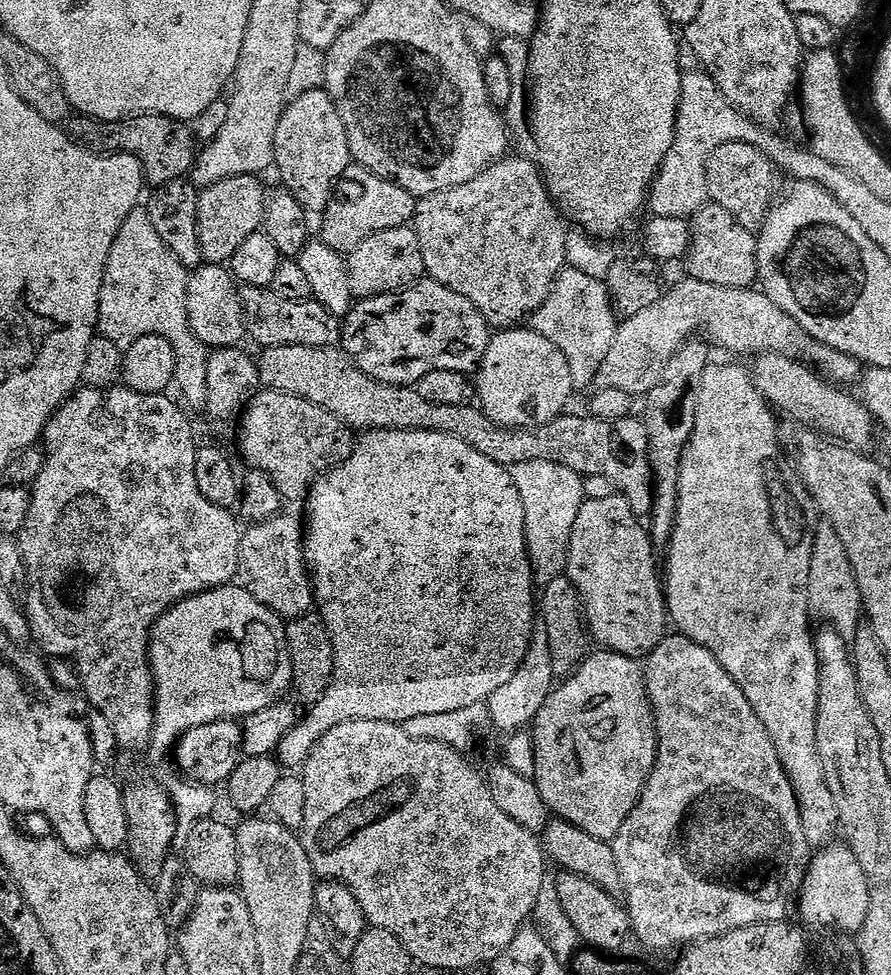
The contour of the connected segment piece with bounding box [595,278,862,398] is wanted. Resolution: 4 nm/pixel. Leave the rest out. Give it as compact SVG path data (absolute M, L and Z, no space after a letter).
M683 278L665 291L664 297L654 306L642 310L635 318L619 321L614 346L606 354L596 375L595 387L599 390L626 390L633 398L644 398L662 378L666 362L688 340L697 335L699 328L709 332L713 345L721 344L728 352L751 357L765 352L782 352L803 358L815 371L836 386L855 385L862 365L849 352L834 350L808 335L790 314L786 314L763 291L752 288L723 288L710 286L691 278Z

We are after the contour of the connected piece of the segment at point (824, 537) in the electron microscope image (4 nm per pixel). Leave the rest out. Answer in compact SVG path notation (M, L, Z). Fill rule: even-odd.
M827 526L816 528L816 541L810 558L808 607L817 621L824 620L820 622L845 638L855 637L865 619L858 578L854 578L854 566L850 566L850 558L846 554L846 548L842 546L842 540L836 536L836 531Z

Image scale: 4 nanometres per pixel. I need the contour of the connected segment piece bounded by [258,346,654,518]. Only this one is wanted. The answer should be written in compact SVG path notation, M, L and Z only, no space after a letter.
M278 346L266 348L259 353L260 382L265 389L274 392L285 392L298 398L306 398L314 402L314 406L322 406L330 414L334 414L353 430L381 432L382 430L406 430L407 432L441 432L450 434L466 446L478 450L490 462L511 469L522 466L522 462L554 462L558 466L566 466L574 470L581 478L601 476L610 482L613 489L624 497L624 501L635 510L636 515L644 518L651 513L654 481L648 439L643 419L629 418L618 422L606 422L602 418L594 418L590 414L584 416L568 416L562 414L556 420L546 422L537 428L507 428L494 422L485 414L484 409L470 406L434 406L434 402L426 402L416 393L415 387L399 384L382 384L370 378L339 347L311 348L310 346Z

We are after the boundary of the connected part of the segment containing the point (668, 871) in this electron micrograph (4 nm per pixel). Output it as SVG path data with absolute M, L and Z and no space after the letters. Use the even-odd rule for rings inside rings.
M679 634L665 635L659 646L646 658L644 684L648 687L648 699L652 701L652 714L656 717L656 764L648 781L644 784L642 794L634 806L634 810L622 822L622 830L610 841L614 850L614 858L618 862L620 882L623 895L628 895L626 907L632 920L632 931L635 939L640 939L648 948L656 952L668 952L671 948L679 949L696 943L697 940L709 940L715 936L726 934L730 930L738 930L755 924L779 924L793 915L798 904L798 893L804 888L804 880L808 876L810 849L806 842L806 834L802 834L802 818L798 798L794 794L794 786L778 758L778 750L766 730L762 726L762 718L754 714L754 706L742 694L738 682L726 674L722 662L706 650L706 646L698 646L690 638Z

